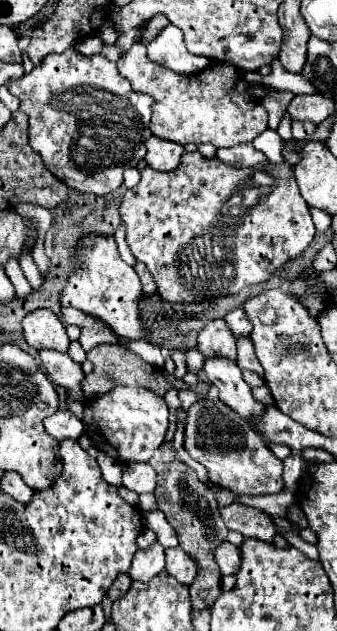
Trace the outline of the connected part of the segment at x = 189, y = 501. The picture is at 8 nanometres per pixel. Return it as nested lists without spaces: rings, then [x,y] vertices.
[[[171,443],[161,445],[157,457],[151,457],[149,463],[157,473],[157,489],[155,489],[157,509],[175,529],[179,537],[179,547],[197,563],[197,575],[189,585],[189,595],[193,609],[201,611],[205,607],[211,607],[215,599],[221,595],[221,571],[215,563],[215,549],[225,541],[229,531],[219,515],[219,507],[217,501],[213,499],[213,493],[197,479],[191,467],[181,463]]]

